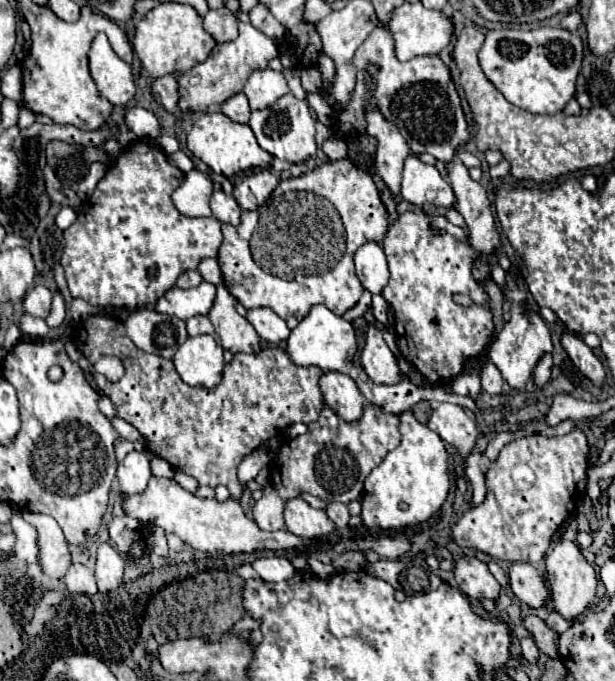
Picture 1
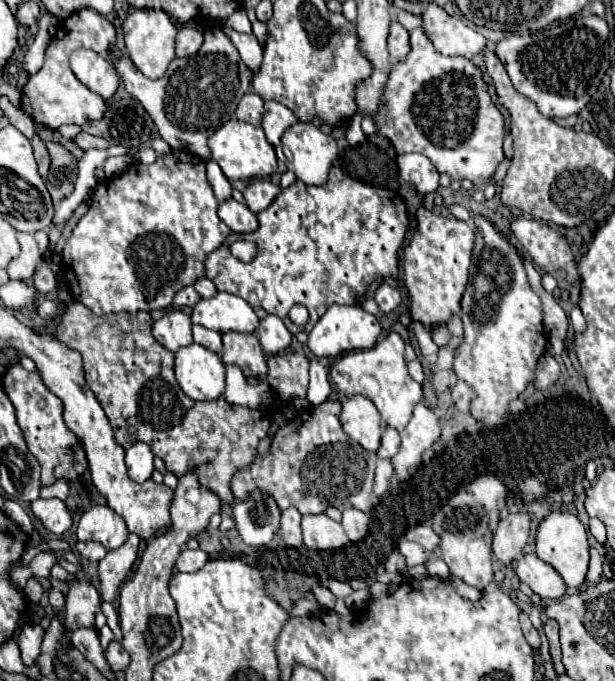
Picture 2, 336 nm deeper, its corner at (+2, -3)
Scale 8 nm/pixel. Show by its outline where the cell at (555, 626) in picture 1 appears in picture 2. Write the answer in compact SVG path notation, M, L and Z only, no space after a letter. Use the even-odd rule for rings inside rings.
M534 553L520 557L516 573L520 581L530 585L530 589L542 599L560 599L566 595L566 583L560 573L552 565L538 559Z

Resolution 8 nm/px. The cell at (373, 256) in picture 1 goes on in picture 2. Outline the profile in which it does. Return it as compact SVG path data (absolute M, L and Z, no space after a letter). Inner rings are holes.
M382 283L382 285L376 289L374 299L376 299L376 303L378 303L378 307L380 307L382 313L390 313L390 311L394 311L394 309L402 303L400 289L390 287L390 285L386 285L386 283Z

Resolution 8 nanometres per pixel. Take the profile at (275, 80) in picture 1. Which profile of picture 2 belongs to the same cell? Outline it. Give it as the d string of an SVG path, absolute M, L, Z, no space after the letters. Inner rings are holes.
M266 101L264 103L264 119L262 119L262 129L266 133L266 139L272 147L276 147L280 143L280 137L284 135L284 131L288 127L292 127L292 123L296 123L296 115L284 107L282 103L276 101Z

